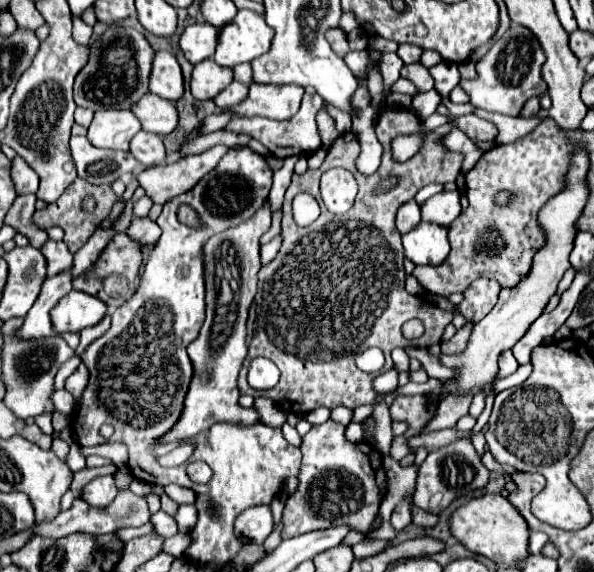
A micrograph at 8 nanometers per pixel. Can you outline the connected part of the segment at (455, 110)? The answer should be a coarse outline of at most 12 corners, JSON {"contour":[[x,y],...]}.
{"contour":[[441,96],[443,103],[454,117],[472,114],[470,104],[454,104]]}

